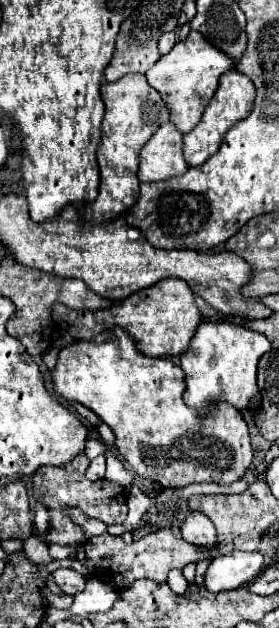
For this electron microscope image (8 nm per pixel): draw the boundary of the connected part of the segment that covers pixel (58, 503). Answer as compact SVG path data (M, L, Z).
M78 454L66 466L42 466L32 476L34 488L40 490L44 504L50 508L50 528L44 534L44 540L48 544L50 542L56 542L56 544L82 542L84 528L66 514L66 508L78 508L84 516L92 516L94 520L102 520L104 524L122 524L126 520L128 508L126 508L124 488L108 480L98 480L98 482L88 480L86 468L88 468L88 458L84 458L84 454Z

